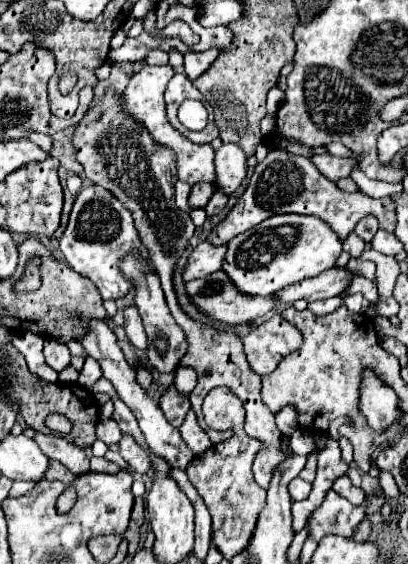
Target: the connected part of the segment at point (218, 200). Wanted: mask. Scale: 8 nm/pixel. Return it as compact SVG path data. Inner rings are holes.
M216 191L214 195L212 195L212 199L210 199L210 203L208 203L208 207L206 207L206 213L208 213L208 217L214 217L214 215L218 215L224 207L226 207L226 203L228 203L228 195L224 193L224 191Z

